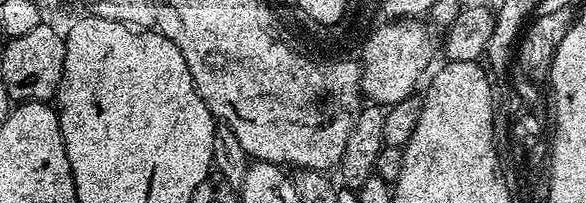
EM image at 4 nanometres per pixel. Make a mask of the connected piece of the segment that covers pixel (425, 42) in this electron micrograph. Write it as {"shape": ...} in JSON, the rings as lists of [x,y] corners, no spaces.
{"shape":[[[418,18],[387,21],[376,26],[378,34],[372,39],[367,58],[367,91],[374,96],[375,105],[390,105],[410,99],[416,93],[415,86],[431,59],[431,35],[427,32],[428,24]]]}

